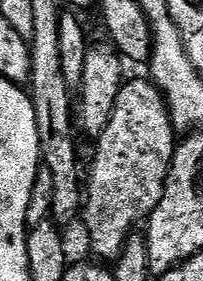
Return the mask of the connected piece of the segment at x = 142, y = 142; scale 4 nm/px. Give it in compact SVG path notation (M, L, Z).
M129 81L122 84L119 99L107 131L96 138L97 154L93 166L87 169L87 196L83 201L83 221L93 244L94 258L105 263L116 262L125 241L146 220L163 199L165 180L173 162L175 130L169 117L165 94L149 81Z

